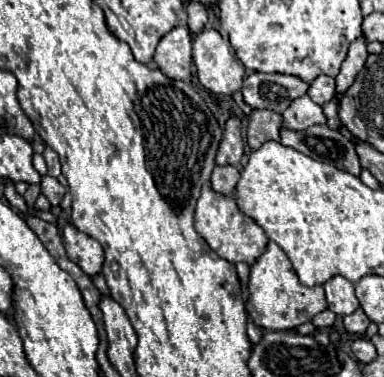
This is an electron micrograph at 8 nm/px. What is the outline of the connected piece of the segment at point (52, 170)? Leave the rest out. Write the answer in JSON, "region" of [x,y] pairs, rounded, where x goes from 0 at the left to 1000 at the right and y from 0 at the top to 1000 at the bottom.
{"region":[[[120,393],[115,398],[115,424],[120,424],[120,440],[125,440],[125,462],[130,467],[156,467],[156,424],[151,424],[151,408],[135,398],[135,393]]]}

